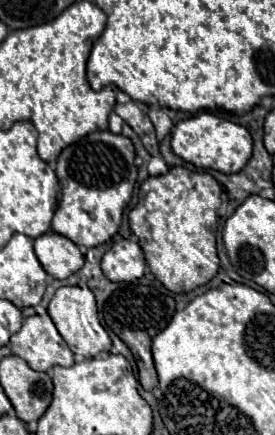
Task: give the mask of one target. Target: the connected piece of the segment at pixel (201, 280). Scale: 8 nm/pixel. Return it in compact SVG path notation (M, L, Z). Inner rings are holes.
M172 167L166 175L148 177L140 185L139 202L128 215L130 231L137 236L150 271L168 291L188 293L200 285L206 285L212 277L216 277L220 269L220 259L216 253L216 223L218 223L220 195L222 187L210 173L190 171L186 167Z

